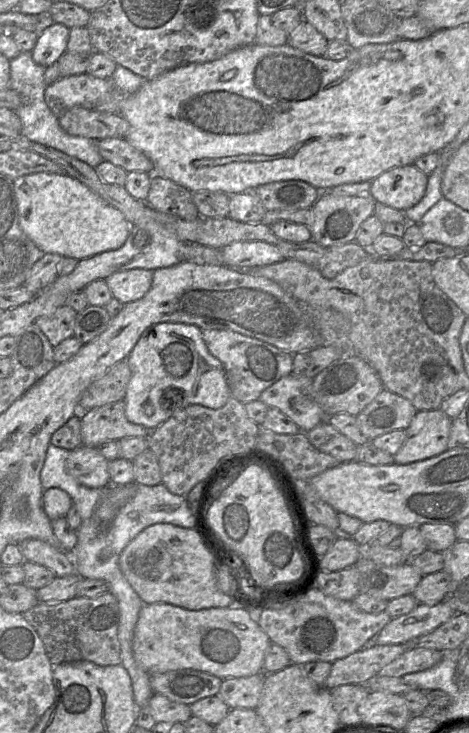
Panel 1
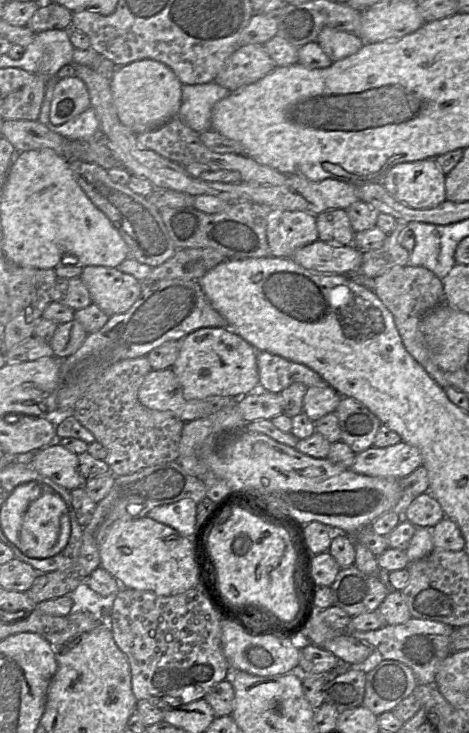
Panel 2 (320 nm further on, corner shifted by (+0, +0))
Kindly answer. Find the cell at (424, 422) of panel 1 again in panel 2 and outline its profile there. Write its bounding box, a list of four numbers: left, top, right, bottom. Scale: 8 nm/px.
[350,441,421,478]

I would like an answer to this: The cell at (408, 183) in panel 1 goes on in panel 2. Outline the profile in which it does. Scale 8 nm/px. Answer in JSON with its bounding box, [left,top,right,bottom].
[381,158,446,209]

